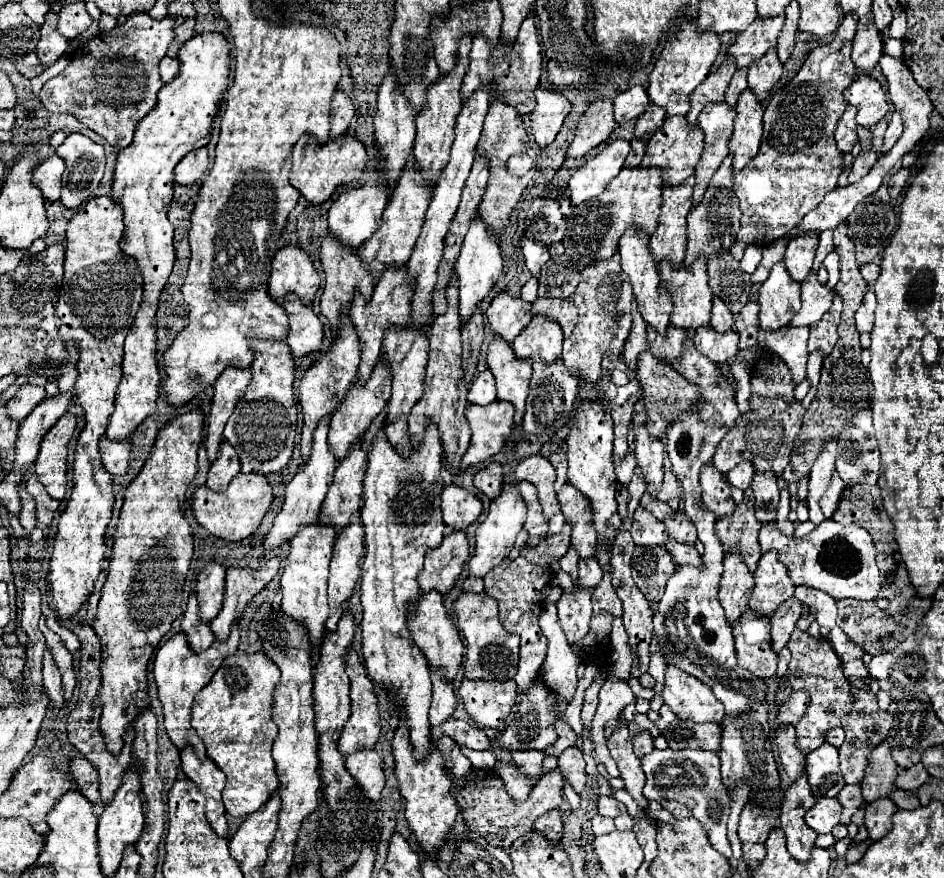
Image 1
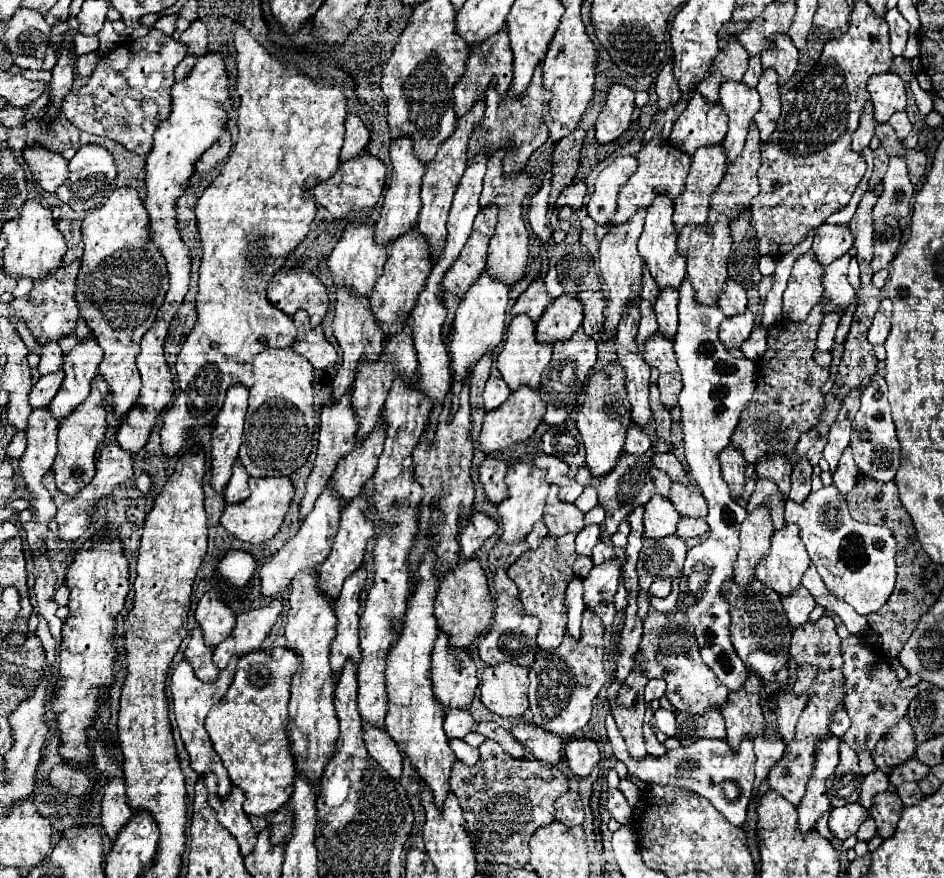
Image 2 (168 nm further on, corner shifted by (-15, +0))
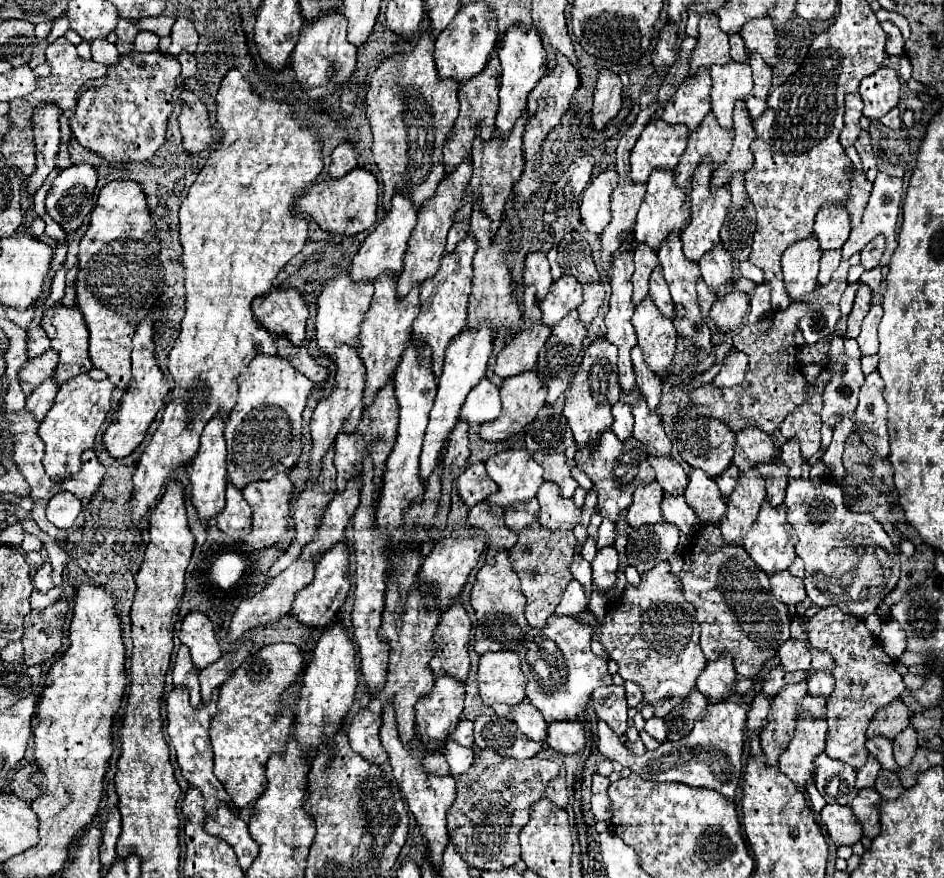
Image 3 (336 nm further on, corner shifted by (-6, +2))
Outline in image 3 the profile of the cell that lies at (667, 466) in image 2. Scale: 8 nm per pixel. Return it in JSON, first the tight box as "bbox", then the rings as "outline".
{"bbox":[632,397,672,455],"outline":[[[640,397],[636,401],[636,405],[632,407],[634,413],[634,437],[640,439],[650,455],[670,455],[672,443],[666,437],[664,429],[662,429],[662,421],[660,415],[656,411],[650,411],[644,397]]]}

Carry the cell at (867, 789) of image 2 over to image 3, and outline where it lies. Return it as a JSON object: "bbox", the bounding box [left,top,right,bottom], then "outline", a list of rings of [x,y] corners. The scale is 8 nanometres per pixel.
{"bbox":[856,755,880,789],"outline":[[[868,755],[868,761],[864,763],[862,769],[858,769],[856,773],[856,789],[864,789],[864,787],[872,787],[876,781],[876,775],[880,771],[880,763],[874,755]]]}

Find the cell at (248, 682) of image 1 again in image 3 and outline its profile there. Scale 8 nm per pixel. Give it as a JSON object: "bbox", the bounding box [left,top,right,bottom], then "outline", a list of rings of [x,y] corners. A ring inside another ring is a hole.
{"bbox":[210,643,306,809],"outline":[[[290,643],[266,645],[248,657],[248,667],[242,665],[234,671],[220,689],[218,713],[210,725],[210,741],[214,749],[214,775],[220,779],[228,795],[238,809],[256,801],[268,779],[264,775],[266,761],[272,755],[286,751],[286,739],[290,737],[292,711],[284,711],[280,697],[290,685],[298,681],[302,669],[306,669],[306,653]],[[248,669],[248,671],[246,671]],[[280,713],[280,719],[276,719]]]}

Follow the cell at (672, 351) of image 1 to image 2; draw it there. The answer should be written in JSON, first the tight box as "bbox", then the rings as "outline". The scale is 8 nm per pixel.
{"bbox":[655,289,679,339],"outline":[[[667,289],[667,293],[659,293],[655,303],[655,315],[659,323],[659,333],[667,339],[675,339],[679,319],[677,319],[677,291]]]}

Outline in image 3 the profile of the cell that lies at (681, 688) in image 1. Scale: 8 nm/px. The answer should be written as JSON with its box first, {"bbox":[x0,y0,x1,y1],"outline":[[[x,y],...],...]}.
{"bbox":[578,561,708,717],"outline":[[[668,561],[642,573],[638,585],[628,585],[620,599],[612,599],[602,621],[588,611],[580,613],[578,619],[600,629],[600,635],[594,631],[594,637],[598,637],[608,657],[618,663],[620,677],[642,687],[642,703],[654,707],[654,717],[666,717],[678,703],[682,703],[708,663],[700,649],[696,609],[686,601],[682,585],[672,575]]]}

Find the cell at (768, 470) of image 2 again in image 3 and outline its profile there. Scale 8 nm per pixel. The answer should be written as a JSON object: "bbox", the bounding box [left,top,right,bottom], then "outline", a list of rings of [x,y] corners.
{"bbox":[732,427,774,471],"outline":[[[742,427],[742,431],[736,433],[732,463],[740,471],[752,469],[760,461],[770,461],[772,455],[774,455],[772,437],[766,435],[762,429],[758,429],[758,427]]]}

